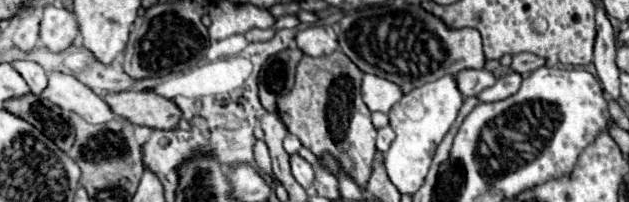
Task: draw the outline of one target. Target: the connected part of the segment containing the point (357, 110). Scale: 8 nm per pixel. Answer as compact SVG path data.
M341 49L325 57L303 55L297 65L295 85L287 95L279 97L277 113L303 147L315 155L335 155L349 175L365 185L371 175L377 131L371 123L371 111L361 99L361 77L363 71Z

